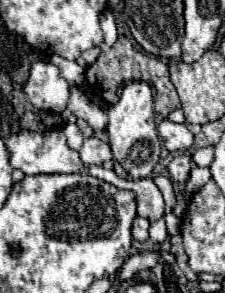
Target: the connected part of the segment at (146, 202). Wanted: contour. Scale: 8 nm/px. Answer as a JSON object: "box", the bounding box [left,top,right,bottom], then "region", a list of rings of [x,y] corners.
{"box":[85,164,165,222],"region":[[[97,164],[87,166],[85,172],[91,176],[97,176],[101,180],[107,180],[121,190],[133,190],[137,194],[137,206],[139,206],[137,212],[139,212],[139,216],[147,218],[149,222],[155,222],[163,216],[165,200],[163,200],[163,194],[159,192],[159,188],[155,186],[155,182],[151,178],[141,178],[141,180],[129,180],[127,178],[125,180],[125,178],[117,176],[113,170],[107,170],[107,168],[97,166]]]}

